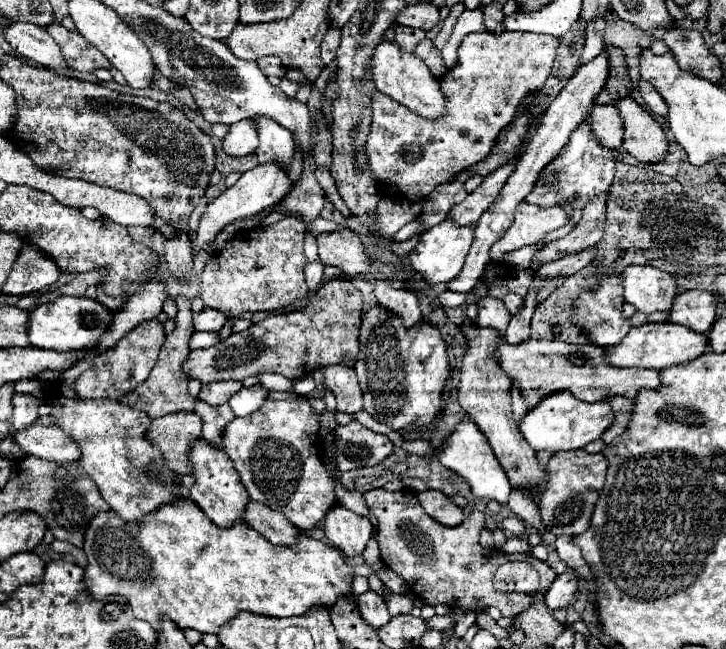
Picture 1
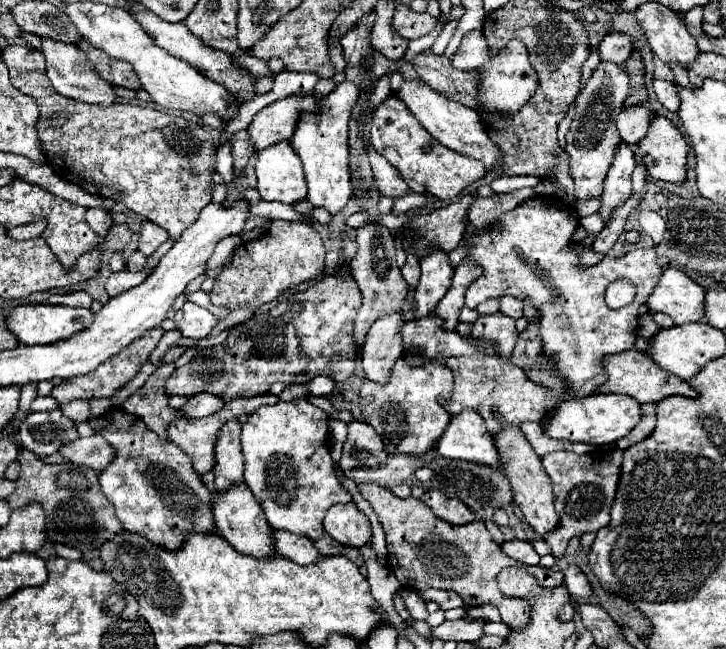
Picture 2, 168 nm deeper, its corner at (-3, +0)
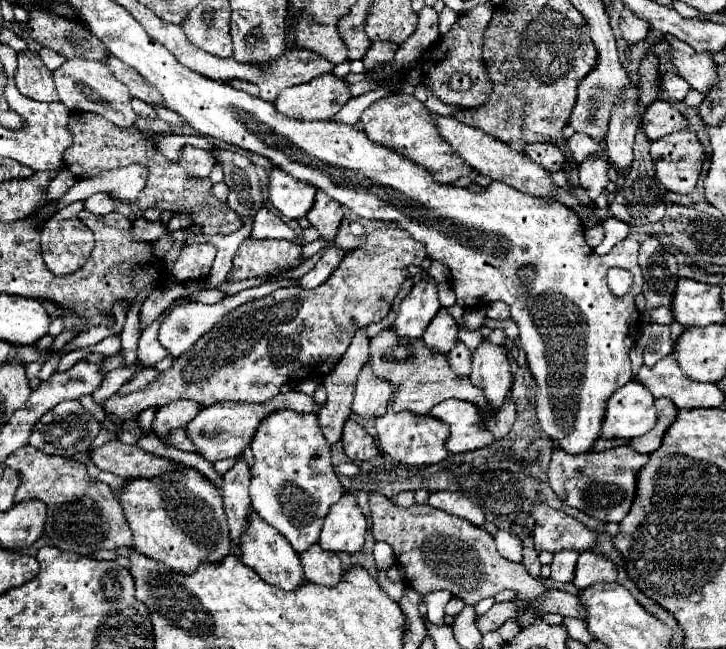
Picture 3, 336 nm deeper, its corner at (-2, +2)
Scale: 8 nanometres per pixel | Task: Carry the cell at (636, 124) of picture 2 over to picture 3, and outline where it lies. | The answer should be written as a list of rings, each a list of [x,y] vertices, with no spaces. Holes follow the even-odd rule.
[[[656,100],[644,110],[640,118],[640,126],[650,140],[658,140],[670,132],[688,128],[688,122],[670,102]]]

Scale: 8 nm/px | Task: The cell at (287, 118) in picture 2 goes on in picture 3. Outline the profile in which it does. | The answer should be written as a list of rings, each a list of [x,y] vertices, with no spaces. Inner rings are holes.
[[[324,74],[310,82],[286,88],[274,108],[294,120],[330,120],[352,98],[344,78]]]

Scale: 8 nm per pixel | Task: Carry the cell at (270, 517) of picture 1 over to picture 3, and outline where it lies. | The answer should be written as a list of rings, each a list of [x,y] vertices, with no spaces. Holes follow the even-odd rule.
[[[312,544],[304,556],[298,556],[304,568],[304,576],[308,582],[322,584],[322,586],[334,586],[340,580],[340,574],[344,572],[342,562],[334,552],[322,550],[318,544]]]

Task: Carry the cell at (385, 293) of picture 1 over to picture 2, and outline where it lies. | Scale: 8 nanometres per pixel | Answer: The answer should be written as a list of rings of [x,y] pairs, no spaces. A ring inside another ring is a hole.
[[[399,312],[381,318],[371,326],[361,348],[361,362],[367,380],[379,384],[389,382],[393,364],[401,358],[401,326],[403,318]]]

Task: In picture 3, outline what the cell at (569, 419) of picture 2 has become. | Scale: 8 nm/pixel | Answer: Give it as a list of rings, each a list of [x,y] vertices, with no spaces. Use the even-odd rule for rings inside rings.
[[[634,380],[620,386],[606,406],[602,420],[602,438],[636,438],[652,430],[656,424],[654,396]]]

